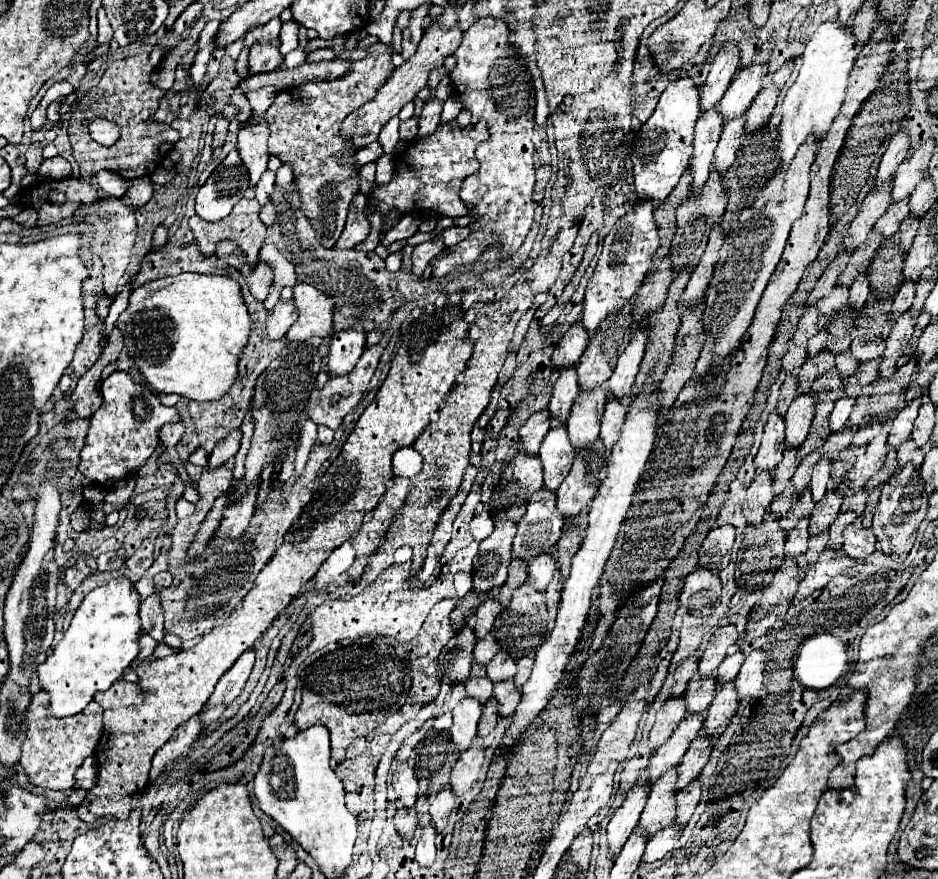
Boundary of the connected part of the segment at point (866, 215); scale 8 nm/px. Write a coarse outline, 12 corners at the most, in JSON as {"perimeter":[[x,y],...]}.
{"perimeter":[[892,181],[866,195],[842,241],[854,251],[890,205]]}

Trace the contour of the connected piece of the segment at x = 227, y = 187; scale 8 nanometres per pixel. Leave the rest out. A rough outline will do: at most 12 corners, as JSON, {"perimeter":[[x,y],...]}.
{"perimeter":[[234,149],[200,187],[196,215],[224,219],[248,173]]}

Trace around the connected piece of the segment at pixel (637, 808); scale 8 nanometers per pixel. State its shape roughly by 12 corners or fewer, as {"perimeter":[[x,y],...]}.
{"perimeter":[[644,777],[612,815],[606,833],[616,857],[634,831],[650,787]]}

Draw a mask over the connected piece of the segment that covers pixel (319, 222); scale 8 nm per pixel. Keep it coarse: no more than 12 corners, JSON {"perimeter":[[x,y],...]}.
{"perimeter":[[370,45],[346,75],[280,91],[268,151],[328,249],[360,187],[340,125],[396,69]]}

